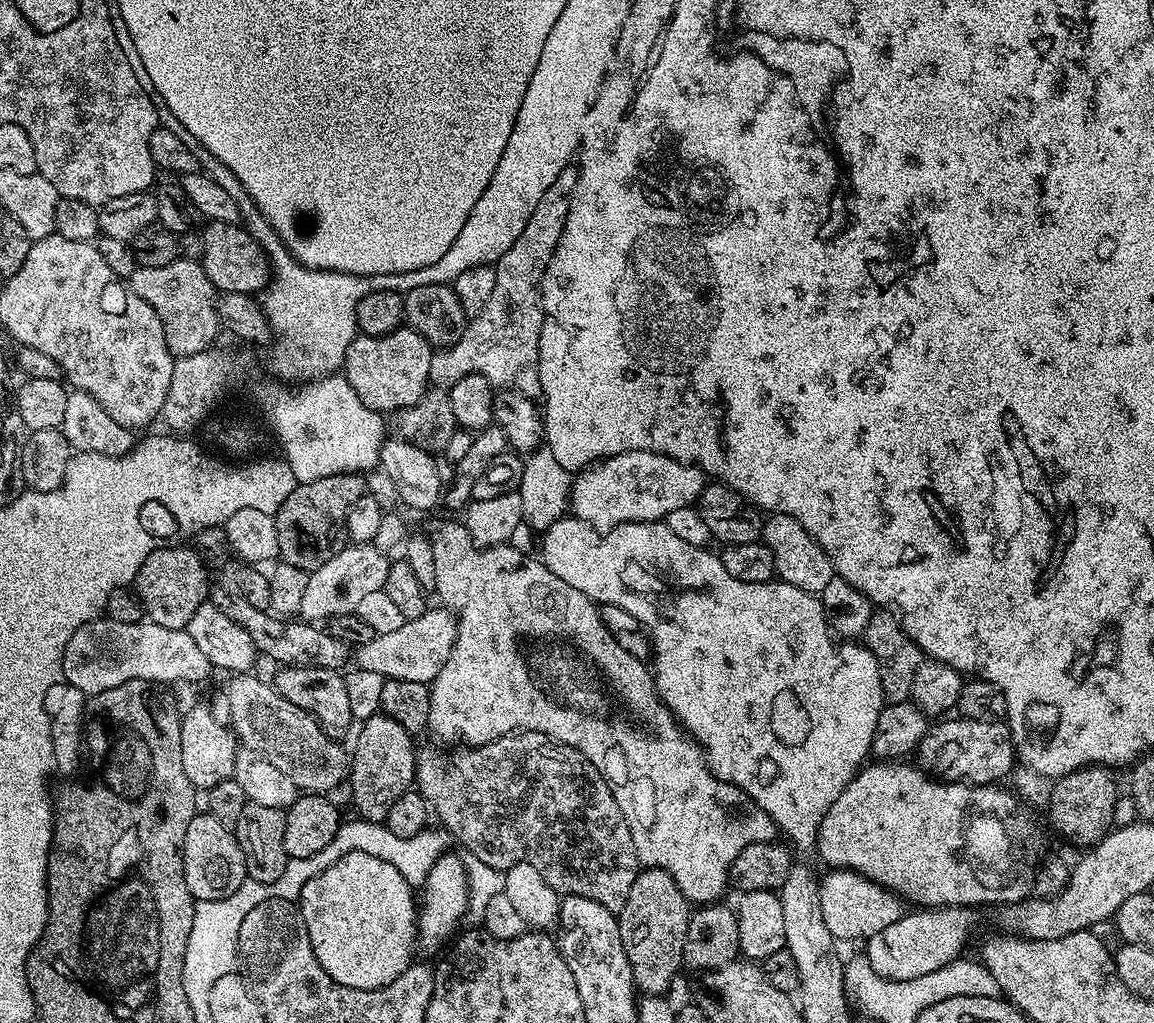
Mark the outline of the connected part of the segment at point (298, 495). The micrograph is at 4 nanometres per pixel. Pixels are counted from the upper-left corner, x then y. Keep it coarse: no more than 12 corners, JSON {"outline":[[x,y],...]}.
{"outline":[[364,479],[297,483],[275,514],[279,559],[309,573],[349,543]]}

